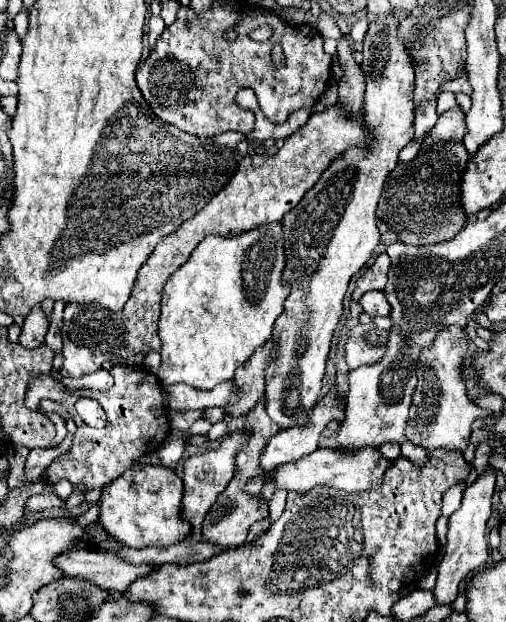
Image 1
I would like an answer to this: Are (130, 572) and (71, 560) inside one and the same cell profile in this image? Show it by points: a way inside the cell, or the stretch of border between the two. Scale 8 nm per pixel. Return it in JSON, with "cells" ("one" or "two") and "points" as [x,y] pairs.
{"cells":"one","points":[[103,567]]}

